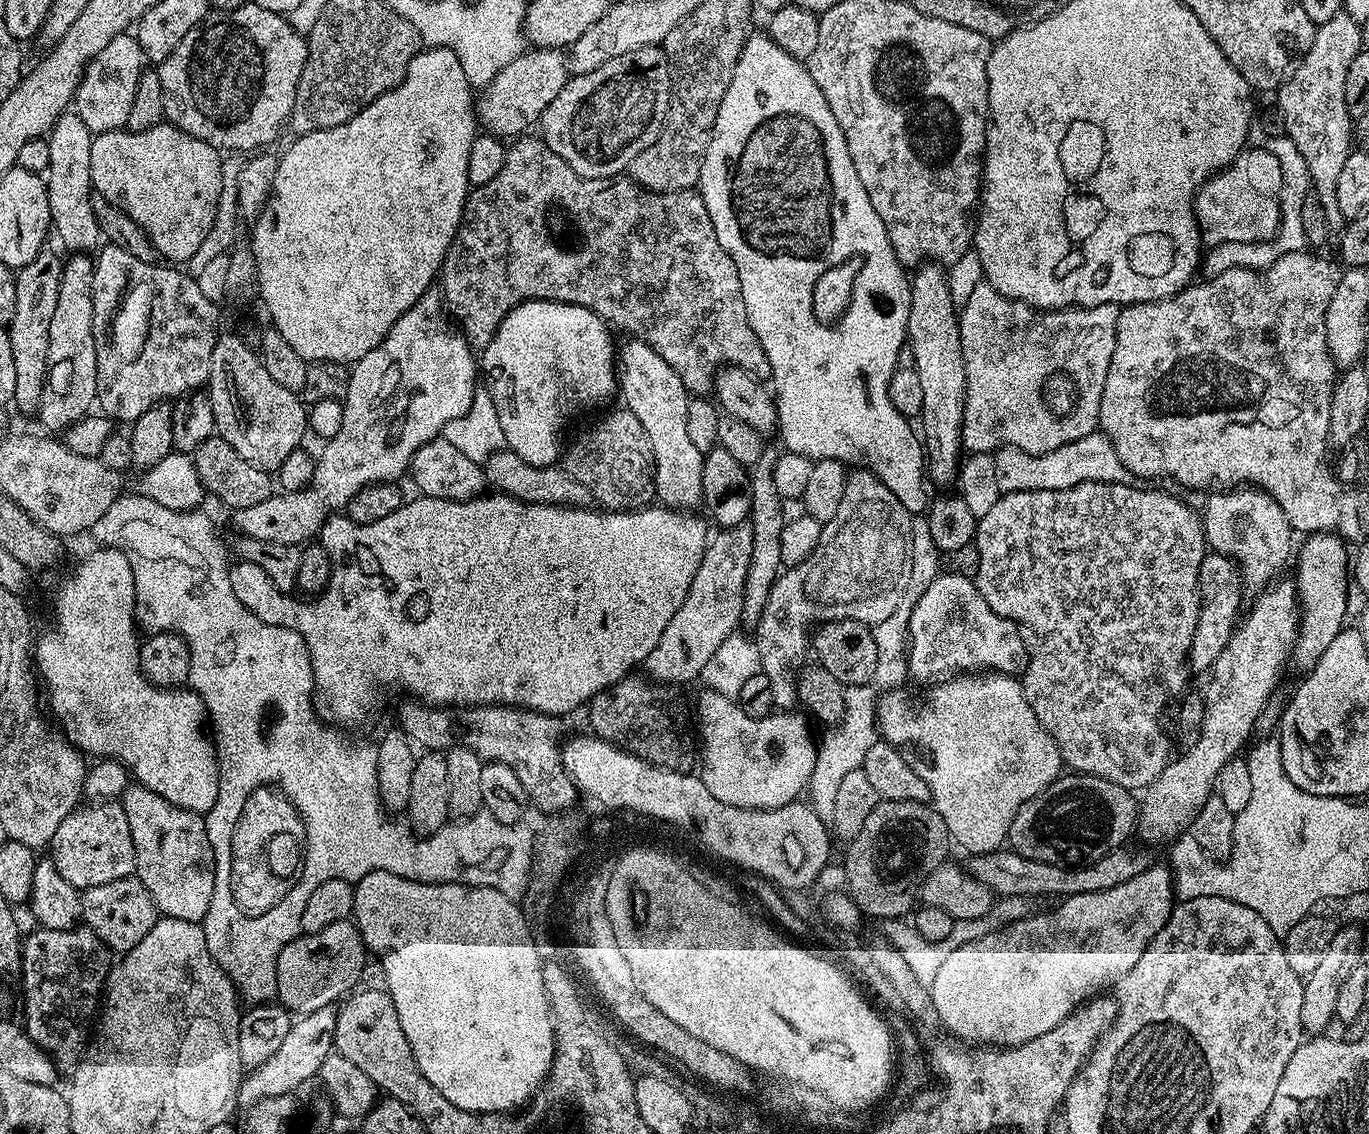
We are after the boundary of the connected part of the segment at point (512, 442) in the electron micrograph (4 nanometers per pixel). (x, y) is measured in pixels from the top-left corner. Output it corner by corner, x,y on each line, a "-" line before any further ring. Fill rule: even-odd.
526,300
518,305
498,326
494,338
482,350
482,372
488,375
486,391
492,395
494,410
498,410
498,422
502,425
502,434
507,451
518,454
518,458
523,458
525,462
530,462
530,466
550,466
556,464
562,456
562,443
560,444
560,431
564,428
564,420
571,418
575,412
580,412
583,408
592,408
595,404
604,404
618,392
618,352
612,349
612,336
609,325
601,320
596,313
589,308
583,308
577,304
559,304
553,300

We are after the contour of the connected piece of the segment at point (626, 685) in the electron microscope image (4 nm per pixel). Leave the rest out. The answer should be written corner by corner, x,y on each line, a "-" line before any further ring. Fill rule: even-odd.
626,674
617,684
612,684
606,690
592,696
586,705
588,720
592,723
591,731
600,739
623,748
625,752
642,756
653,764
661,764
663,768
691,769
698,752
698,740
694,735
694,720
690,715
689,705
688,708
684,705
684,700
676,693
679,691
675,687
653,682
643,675
636,675

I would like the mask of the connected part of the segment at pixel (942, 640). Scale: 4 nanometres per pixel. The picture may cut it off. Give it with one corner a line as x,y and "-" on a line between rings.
941,574
935,576
921,596
911,605
906,633
906,672
916,680
936,682
953,674
968,674
973,670
1002,672
1019,677
1028,666
1028,647
1020,636
1020,629
1013,620
1007,620
992,609
976,588
975,579

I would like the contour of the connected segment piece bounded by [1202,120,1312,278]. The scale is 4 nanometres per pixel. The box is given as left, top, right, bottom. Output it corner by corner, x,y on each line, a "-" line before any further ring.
1254,120
1248,131
1248,144
1254,148
1265,147
1267,152
1274,154
1278,159
1278,166
1282,171
1282,186
1279,190
1280,226
1275,238
1260,245
1242,242
1222,242
1211,245
1202,256
1202,272
1205,277
1211,278
1222,274
1231,268
1263,269
1273,264
1287,252
1302,252
1309,245
1302,225
1302,205
1308,195
1311,195
1312,179
1306,162
1299,154
1297,146
1286,134
1279,134
1266,140
1260,121

